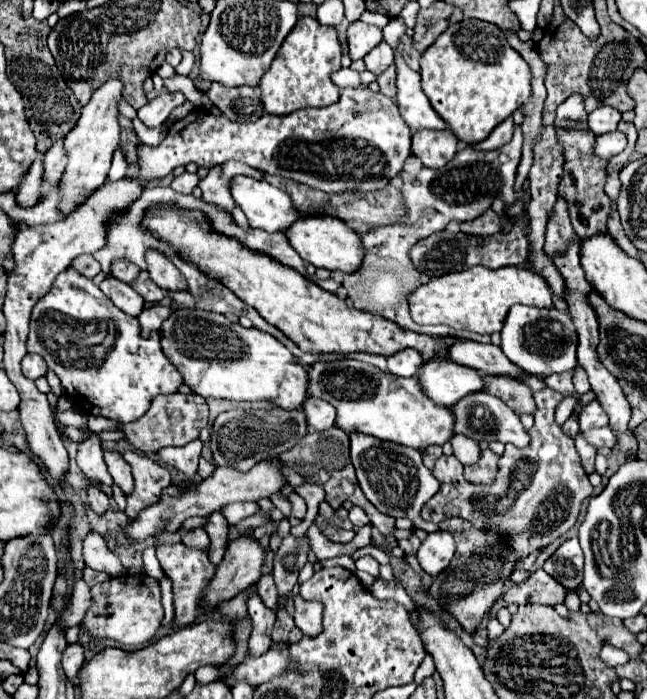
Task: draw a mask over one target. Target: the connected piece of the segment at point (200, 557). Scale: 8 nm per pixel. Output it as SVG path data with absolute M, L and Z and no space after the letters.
M159 544L157 546L157 560L161 562L165 576L173 582L173 600L175 600L173 624L177 624L177 626L193 624L195 620L199 620L203 616L199 602L201 602L205 586L211 582L211 578L215 574L215 566L209 562L207 552L191 550L191 548L185 548L183 544Z

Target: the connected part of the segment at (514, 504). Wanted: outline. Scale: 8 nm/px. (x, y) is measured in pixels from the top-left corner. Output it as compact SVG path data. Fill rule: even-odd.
M551 388L535 392L537 412L527 448L505 446L499 458L499 472L493 484L473 484L463 476L463 464L455 456L441 456L433 468L441 490L423 506L423 520L447 520L459 516L469 520L475 528L495 530L517 556L527 558L543 550L555 538L563 536L577 522L581 502L591 496L593 488L579 462L575 440L569 438L555 422L555 406L563 396ZM483 504L483 506L479 506ZM487 508L487 510L481 510Z

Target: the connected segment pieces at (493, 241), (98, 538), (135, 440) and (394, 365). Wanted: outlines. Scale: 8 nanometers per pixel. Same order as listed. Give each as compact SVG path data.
M513 220L513 230L509 234L497 232L493 236L467 236L467 234L455 234L451 236L447 230L431 234L425 240L419 240L411 250L409 256L419 268L419 272L435 278L449 272L461 272L467 268L473 268L477 264L487 268L503 268L503 266L523 266L529 252L527 236L523 230L523 220Z
M89 532L83 542L83 558L85 564L97 572L105 572L111 578L119 578L125 574L121 560L107 548L107 542L101 534Z
M169 394L169 396L157 396L153 398L153 404L149 412L131 424L121 424L121 430L127 436L127 442L143 452L153 454L165 446L185 446L187 442L195 440L201 432L201 428L207 426L207 402L205 398L197 394Z
M405 348L393 356L387 358L387 372L393 376L403 376L409 378L417 372L417 368L421 366L421 356L413 350L413 348Z

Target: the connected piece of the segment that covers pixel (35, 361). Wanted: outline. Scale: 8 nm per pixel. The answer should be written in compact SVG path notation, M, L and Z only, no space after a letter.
M27 354L27 356L23 358L21 366L23 366L25 378L29 378L29 380L37 380L37 378L41 378L41 376L47 374L47 364L45 364L45 360L43 360L41 356L37 356L37 354Z

